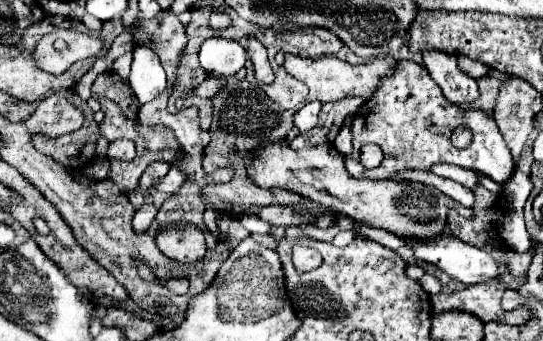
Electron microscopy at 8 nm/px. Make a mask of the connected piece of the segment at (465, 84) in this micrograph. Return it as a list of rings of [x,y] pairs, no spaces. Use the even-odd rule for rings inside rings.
[[[426,50],[422,56],[430,76],[442,88],[442,94],[448,102],[472,104],[480,96],[476,80],[458,70],[456,56],[442,54],[438,50]]]

